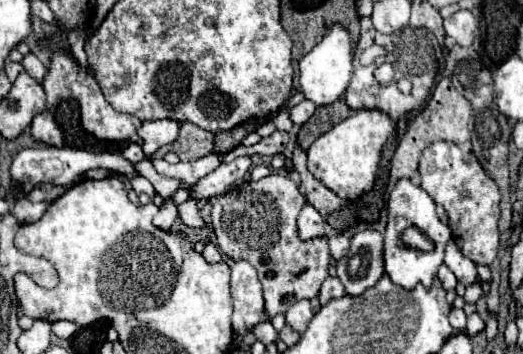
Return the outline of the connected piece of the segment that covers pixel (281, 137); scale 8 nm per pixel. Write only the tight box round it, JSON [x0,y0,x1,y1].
[249,130,289,156]

